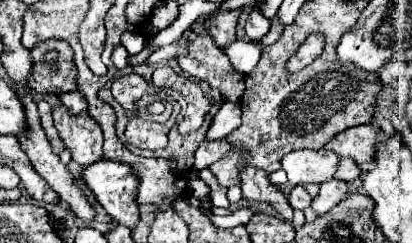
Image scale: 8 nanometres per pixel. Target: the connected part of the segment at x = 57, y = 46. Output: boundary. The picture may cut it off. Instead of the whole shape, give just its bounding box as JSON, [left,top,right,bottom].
[27,41,77,95]

